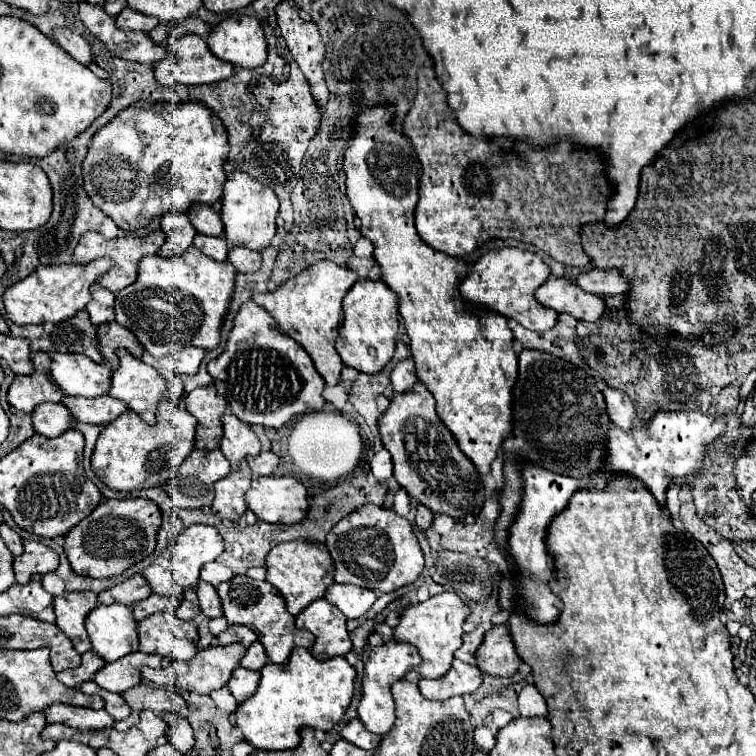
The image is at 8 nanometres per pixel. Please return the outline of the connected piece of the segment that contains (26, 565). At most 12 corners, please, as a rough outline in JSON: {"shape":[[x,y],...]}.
{"shape":[[24,541],[14,557],[16,583],[58,567],[58,555],[38,543]]}

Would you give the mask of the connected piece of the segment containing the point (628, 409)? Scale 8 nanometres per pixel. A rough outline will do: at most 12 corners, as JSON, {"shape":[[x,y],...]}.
{"shape":[[602,389],[612,423],[632,429],[634,405],[624,391]]}

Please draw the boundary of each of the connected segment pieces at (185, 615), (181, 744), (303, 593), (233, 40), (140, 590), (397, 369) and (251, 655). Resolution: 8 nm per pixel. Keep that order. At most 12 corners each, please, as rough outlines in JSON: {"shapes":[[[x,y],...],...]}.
{"shapes":[[[194,589],[184,591],[178,617],[190,621],[200,613]],[[164,713],[168,735],[180,753],[196,743],[188,719]],[[306,539],[278,543],[266,581],[292,615],[334,583],[332,557]],[[248,15],[222,19],[206,39],[232,65],[266,61],[260,23]],[[132,575],[98,593],[98,603],[130,605],[152,589]],[[414,361],[394,365],[390,381],[396,393],[412,389],[416,381]],[[260,641],[248,647],[240,665],[260,671],[268,657]]]}

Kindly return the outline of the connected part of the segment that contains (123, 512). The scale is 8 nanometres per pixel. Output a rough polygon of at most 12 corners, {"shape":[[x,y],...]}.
{"shape":[[102,501],[64,535],[74,573],[120,575],[154,551],[160,509]]}

